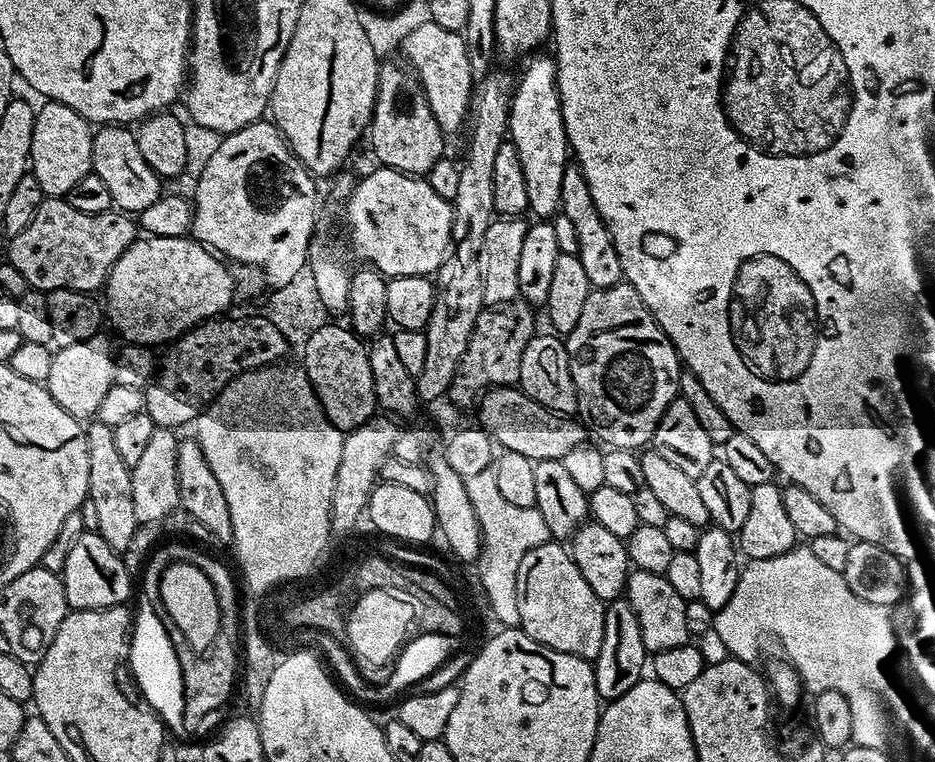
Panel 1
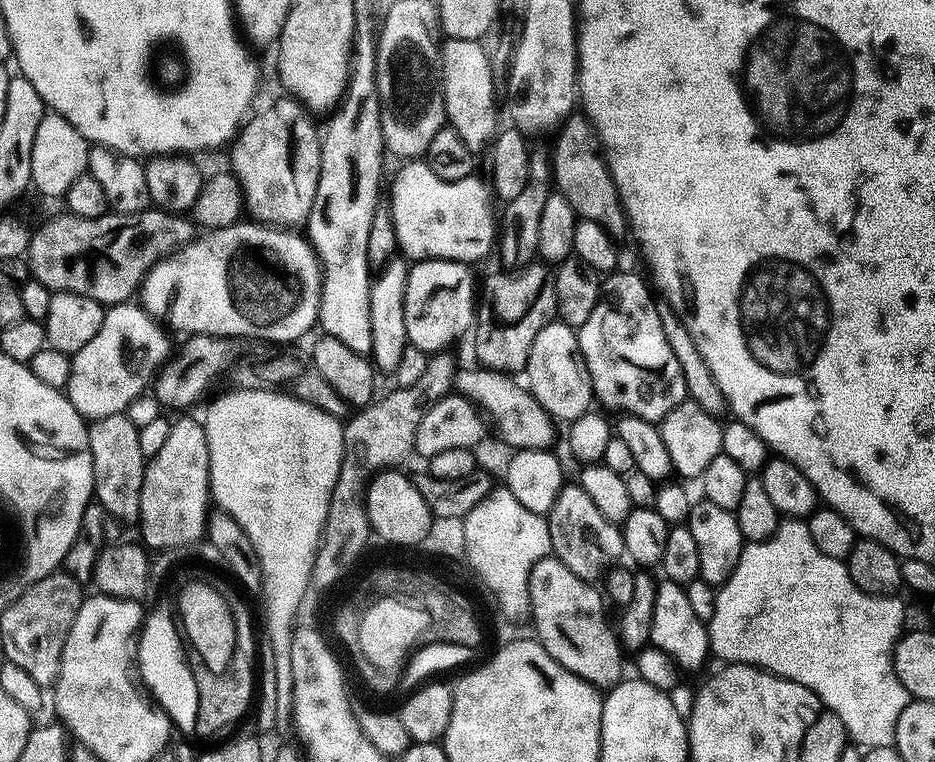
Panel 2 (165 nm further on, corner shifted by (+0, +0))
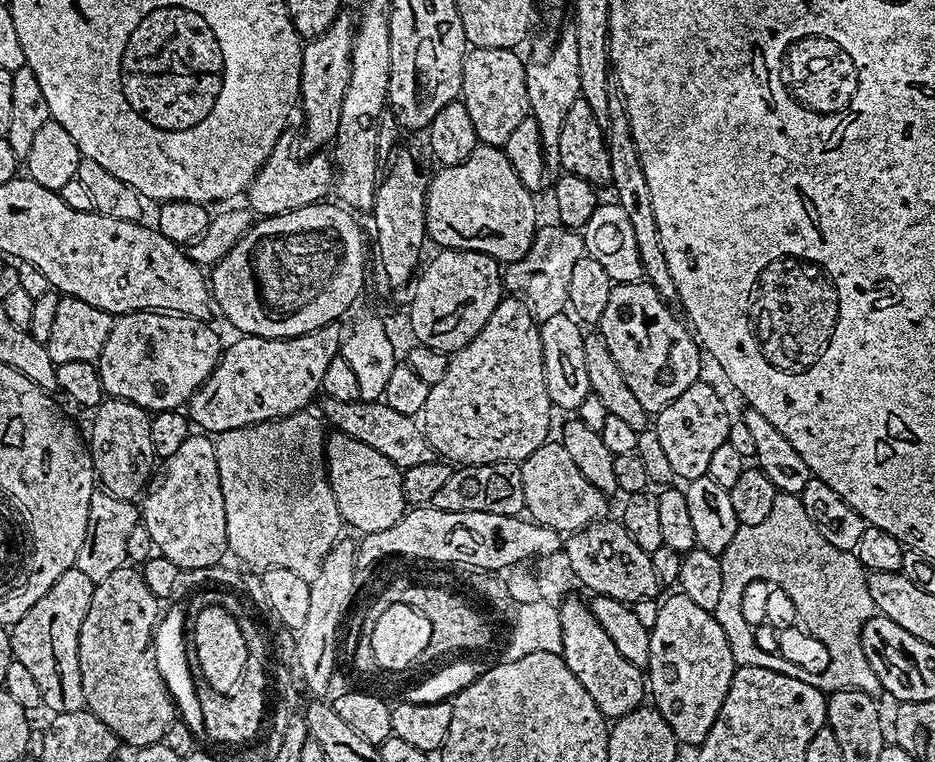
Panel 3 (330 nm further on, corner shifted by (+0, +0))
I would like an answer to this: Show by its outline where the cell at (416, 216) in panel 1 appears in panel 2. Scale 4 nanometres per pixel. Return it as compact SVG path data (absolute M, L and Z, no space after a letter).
M420 158L409 159L405 164L408 165L392 184L390 205L399 251L413 261L473 262L491 252L493 255L498 244L498 212L492 209L489 185L476 174L460 181L444 181Z

